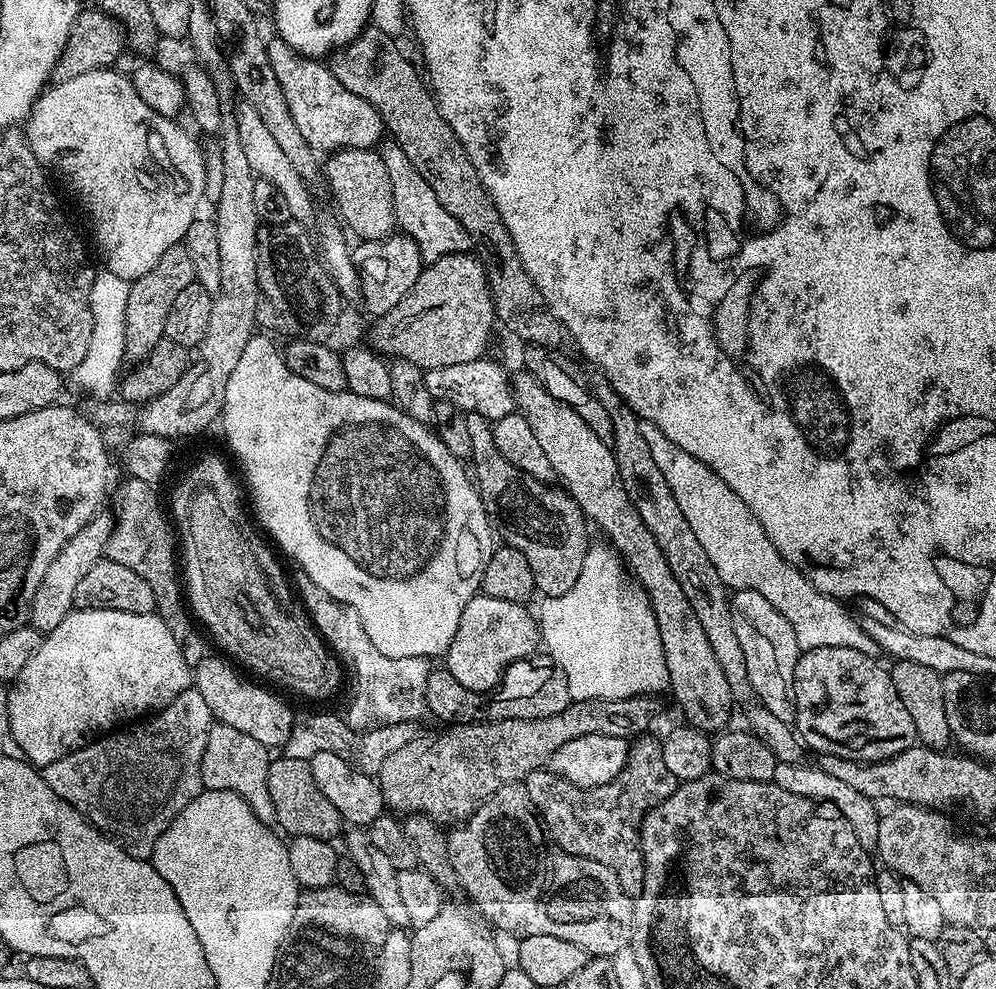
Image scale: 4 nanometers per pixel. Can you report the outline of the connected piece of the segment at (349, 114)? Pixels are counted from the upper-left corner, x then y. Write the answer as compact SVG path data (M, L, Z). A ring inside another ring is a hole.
M279 38L267 41L271 69L274 70L286 103L294 116L295 125L302 132L312 149L335 150L338 148L372 148L385 139L386 129L378 110L350 94L338 78L334 78L331 67L316 58L299 56L288 43Z

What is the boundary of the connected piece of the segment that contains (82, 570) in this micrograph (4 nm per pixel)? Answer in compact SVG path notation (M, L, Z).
M97 514L86 526L82 526L82 530L78 530L78 534L74 534L74 538L70 538L70 542L66 542L66 546L62 546L58 558L54 558L54 562L50 562L50 570L46 570L46 578L42 578L42 586L38 586L32 599L30 613L31 627L38 629L40 633L52 632L54 626L58 626L58 622L62 622L62 618L66 618L69 612L73 611L76 603L74 590L78 586L79 580L87 574L90 566L97 564L105 555L114 520L111 515L104 515Z

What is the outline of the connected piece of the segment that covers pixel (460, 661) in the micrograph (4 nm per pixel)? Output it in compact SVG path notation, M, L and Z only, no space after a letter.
M477 594L470 602L466 602L466 610L462 610L462 618L458 622L458 630L454 630L454 642L450 642L446 653L446 671L454 674L466 690L488 694L499 685L504 672L514 662L529 659L541 647L540 625L537 617L528 613L523 604L506 602L502 598L490 598Z

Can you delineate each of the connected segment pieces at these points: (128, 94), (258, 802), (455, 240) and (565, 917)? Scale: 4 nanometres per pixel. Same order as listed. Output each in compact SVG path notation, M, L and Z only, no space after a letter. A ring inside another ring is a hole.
M115 67L83 72L78 74L78 78L62 80L45 87L40 97L36 99L36 104L26 121L26 135L30 142L30 150L34 150L34 158L38 158L38 162L44 165L45 169L53 173L56 171L72 187L73 194L88 211L88 216L92 219L92 236L96 239L96 248L100 251L101 258L104 259L103 267L109 272L118 274L118 278L129 282L142 278L142 274L147 274L149 270L154 270L158 258L162 258L162 254L166 254L170 246L183 241L191 223L198 218L199 212L196 211L204 200L203 182L206 177L201 141L197 138L195 140L186 129L179 128L176 123L173 117L158 114L158 110L150 110L150 106L146 106L146 102L138 98L138 90L134 90L131 79L125 73L116 71Z
M213 723L210 738L206 738L206 754L202 754L202 782L208 790L226 790L242 797L254 810L254 814L263 824L276 824L274 802L270 802L270 794L266 790L266 774L270 763L270 749L262 746L262 742L250 738L250 734L242 734L242 730L234 730L234 726Z
M388 138L379 145L378 151L382 162L386 162L386 171L390 173L390 191L394 194L397 229L416 243L421 258L431 262L446 258L450 254L471 253L474 245L470 234L466 234L462 222L458 222L458 218L454 218L454 214L450 214L450 210L446 210L446 206L438 202L434 190L430 190L430 182L426 182L426 178L418 174L410 158L406 158L402 146L398 146L395 140Z
M523 782L503 784L485 804L478 806L473 816L457 823L447 833L447 838L448 857L457 885L461 889L464 887L465 894L476 903L475 911L493 929L501 928L515 938L550 934L554 938L574 942L574 946L582 946L582 950L586 950L592 958L610 958L618 954L618 950L631 945L633 897L622 890L614 870L602 866L602 862L563 852L552 843Z

